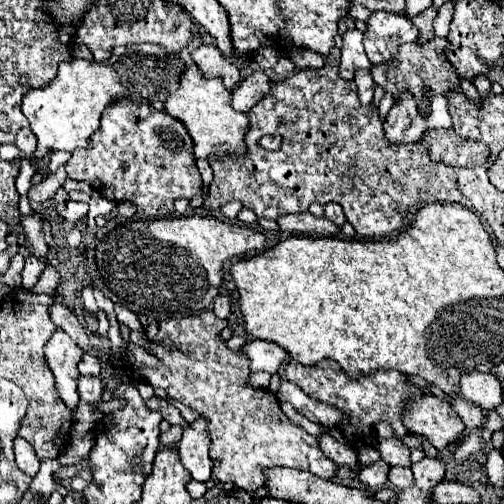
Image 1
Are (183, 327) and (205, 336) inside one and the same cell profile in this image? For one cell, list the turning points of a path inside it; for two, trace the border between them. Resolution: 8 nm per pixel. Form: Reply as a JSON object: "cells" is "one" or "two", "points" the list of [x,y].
{"cells":"one","points":[[198,339]]}

